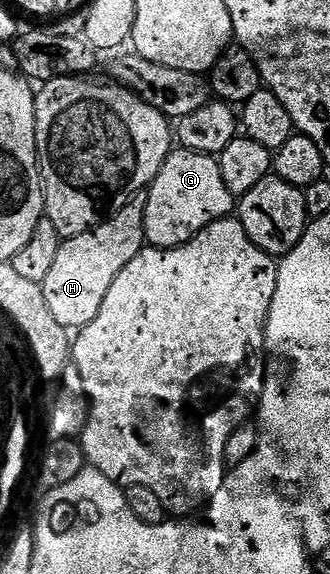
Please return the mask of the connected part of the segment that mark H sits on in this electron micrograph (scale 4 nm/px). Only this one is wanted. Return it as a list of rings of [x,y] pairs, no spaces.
[[[142,196],[123,205],[111,218],[100,220],[89,231],[66,238],[57,251],[57,259],[49,275],[42,283],[43,297],[53,316],[68,331],[88,325],[97,315],[99,304],[105,299],[105,291],[113,287],[113,279],[121,275],[125,263],[129,263],[145,248],[143,236]]]

